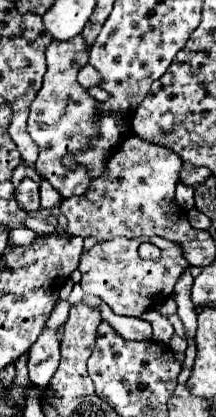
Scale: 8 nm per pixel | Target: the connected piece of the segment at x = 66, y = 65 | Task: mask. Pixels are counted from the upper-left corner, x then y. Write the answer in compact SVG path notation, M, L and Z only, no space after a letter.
M74 36L74 40L52 40L46 50L48 70L44 74L42 90L30 106L28 132L40 148L40 156L36 160L36 172L48 180L64 198L78 196L86 192L90 180L86 180L86 172L76 168L74 172L66 172L62 168L62 156L74 148L82 148L90 136L94 136L94 104L98 104L90 94L76 82L76 74L82 66L88 64L88 50L84 46L82 36Z

